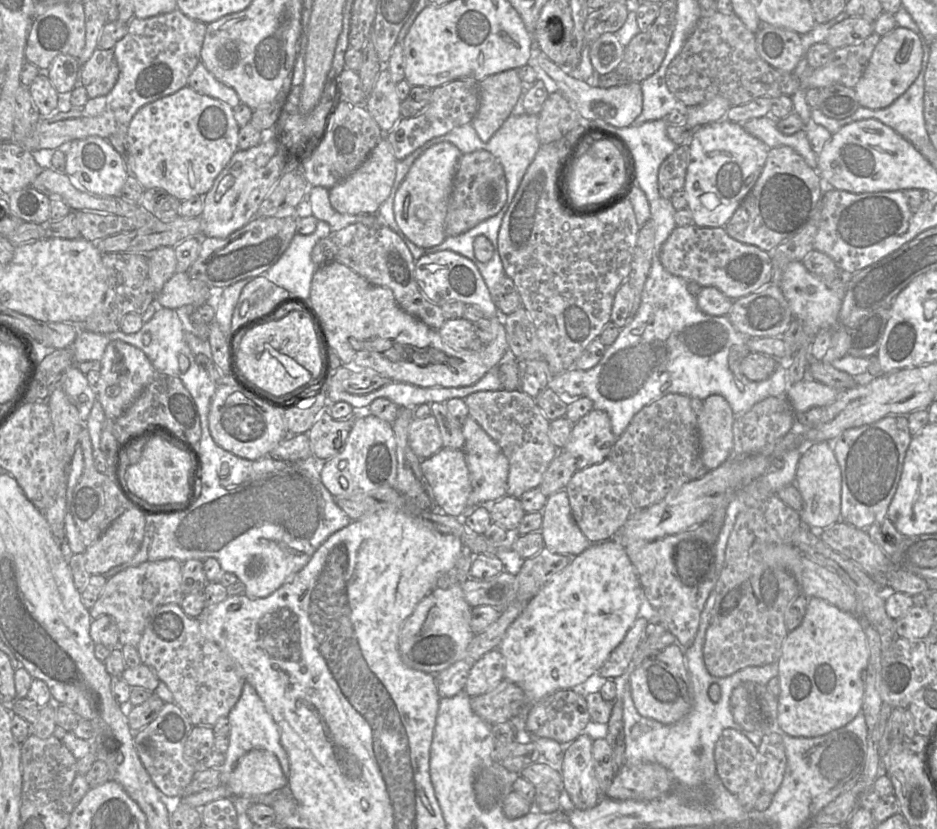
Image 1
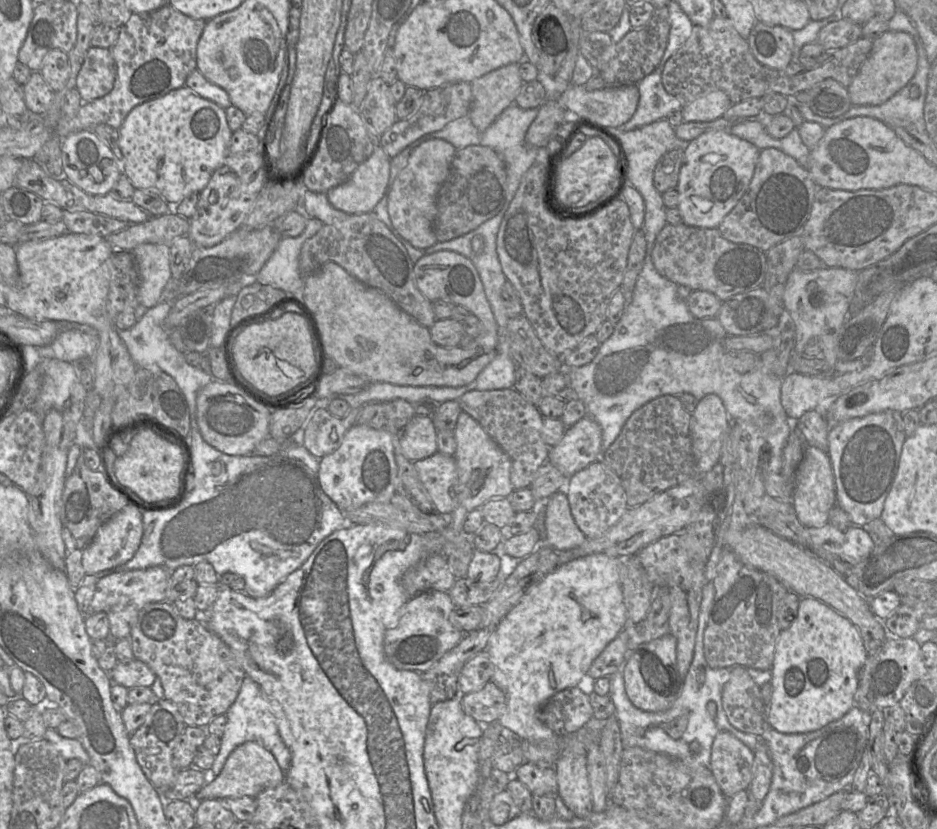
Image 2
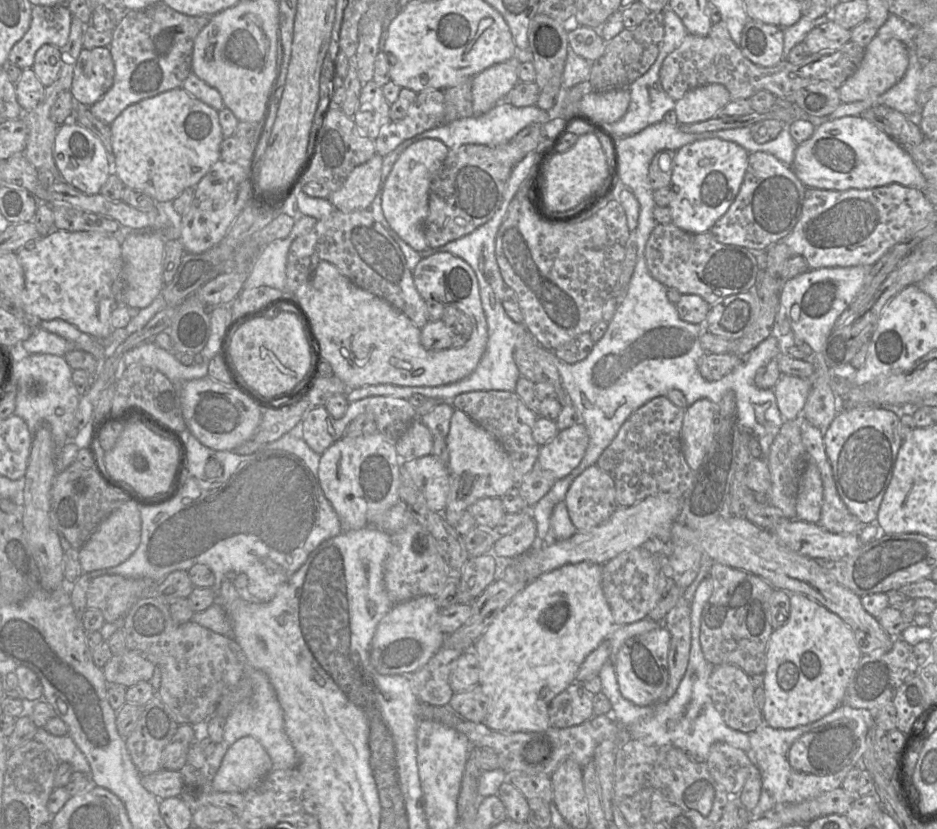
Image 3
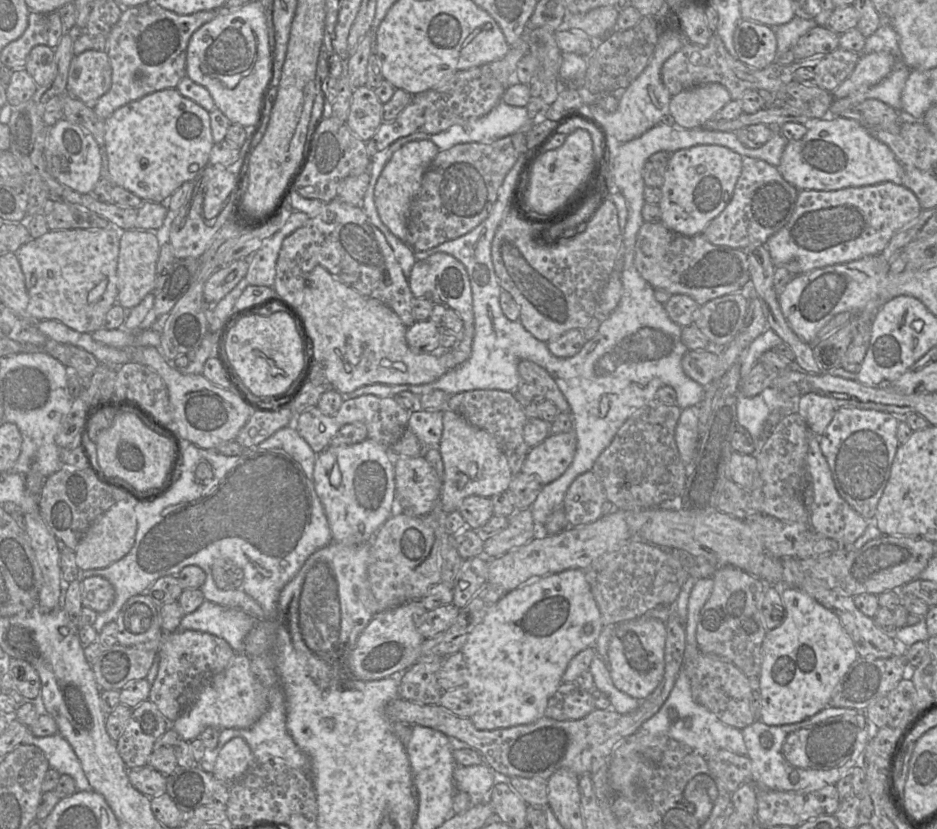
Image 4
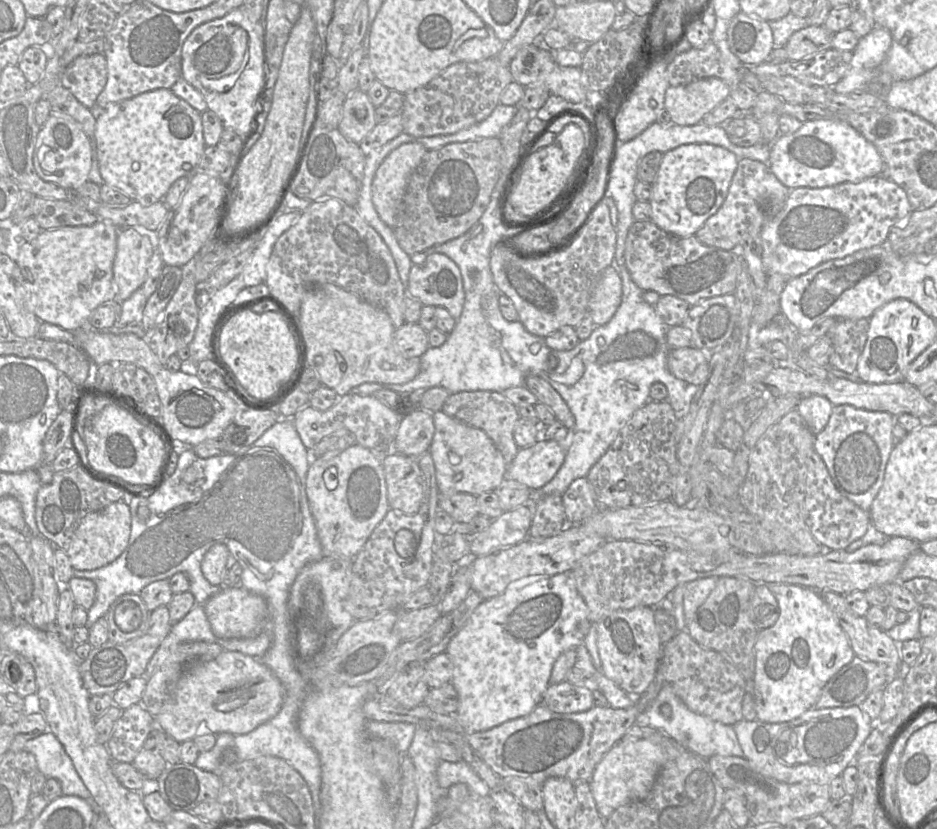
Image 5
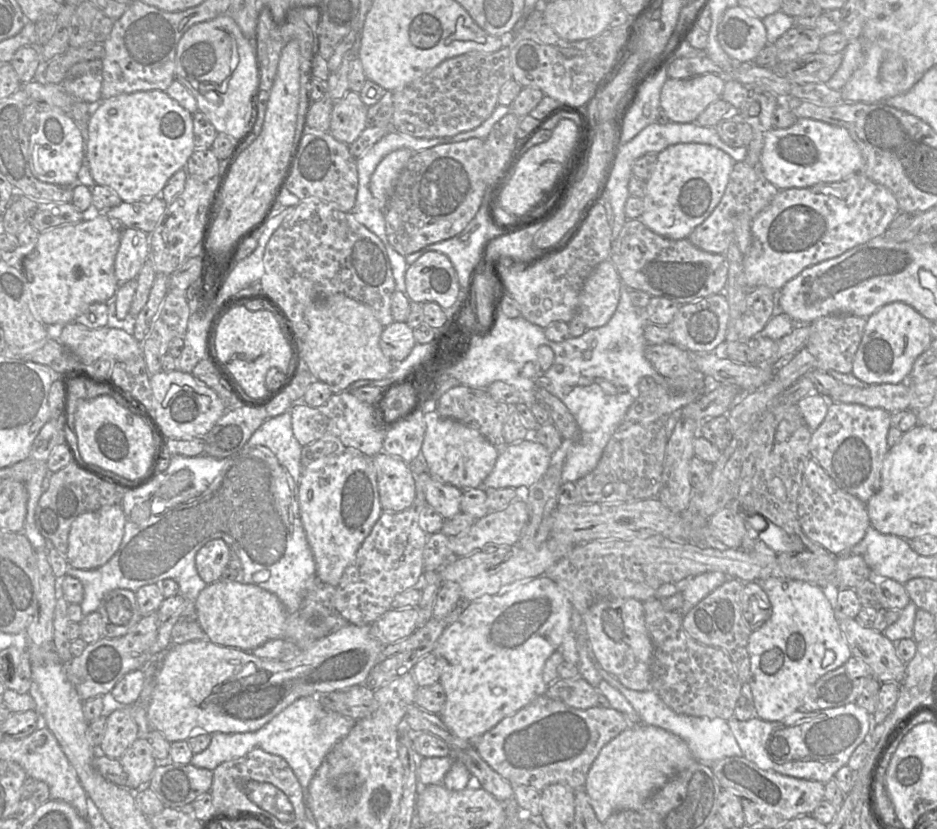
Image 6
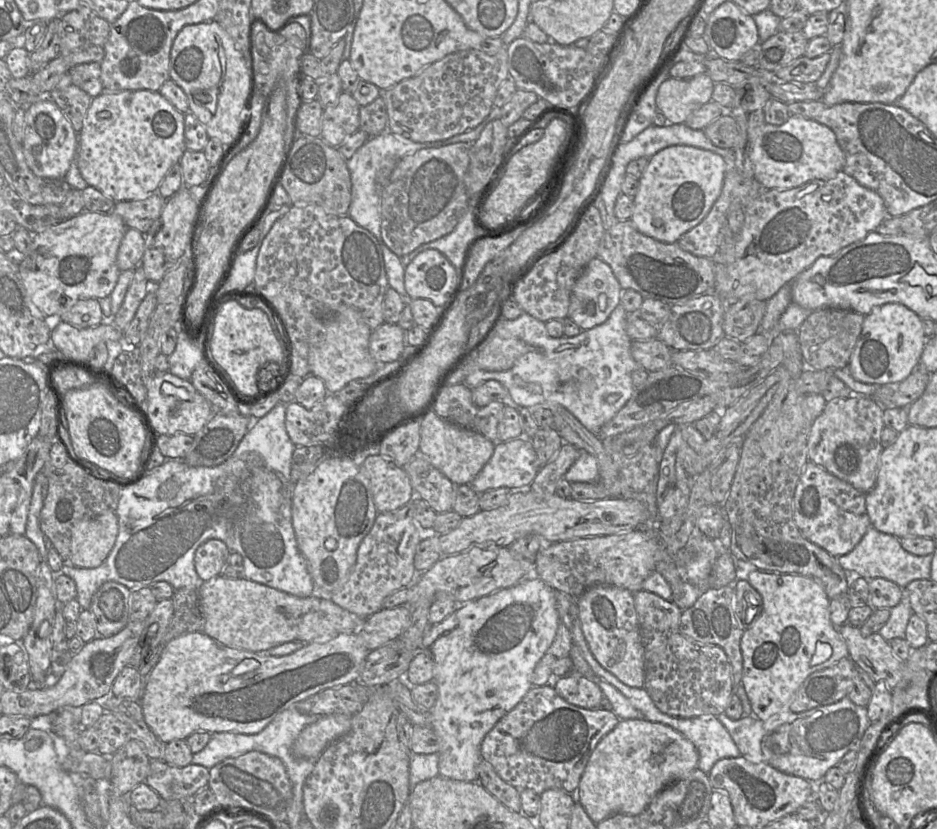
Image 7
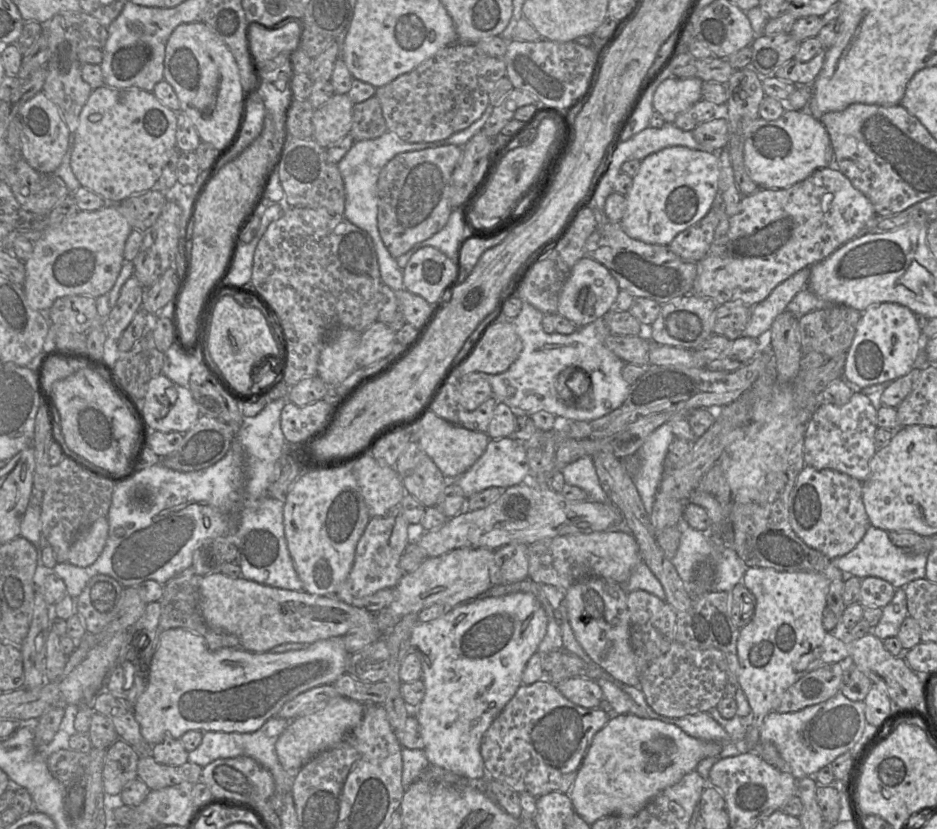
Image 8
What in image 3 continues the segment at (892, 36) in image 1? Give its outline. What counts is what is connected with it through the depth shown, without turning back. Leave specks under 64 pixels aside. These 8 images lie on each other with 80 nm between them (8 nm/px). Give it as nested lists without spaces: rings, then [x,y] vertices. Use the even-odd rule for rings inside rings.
[[[874,37],[865,47],[864,57],[856,71],[838,89],[842,103],[864,101],[879,96],[897,84],[904,76],[909,65],[909,51],[897,39],[881,40]]]

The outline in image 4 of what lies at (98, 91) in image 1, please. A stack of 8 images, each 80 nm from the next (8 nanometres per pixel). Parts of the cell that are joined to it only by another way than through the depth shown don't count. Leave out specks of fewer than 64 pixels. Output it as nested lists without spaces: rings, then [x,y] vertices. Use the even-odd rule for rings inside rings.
[[[87,50],[73,57],[67,79],[67,93],[94,108],[112,84],[112,68],[106,51]]]

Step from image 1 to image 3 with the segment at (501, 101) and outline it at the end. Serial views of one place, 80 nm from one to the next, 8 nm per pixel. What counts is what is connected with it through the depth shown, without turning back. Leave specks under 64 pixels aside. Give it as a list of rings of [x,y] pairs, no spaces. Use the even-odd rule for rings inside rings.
[[[517,57],[495,64],[472,78],[473,115],[489,112],[520,82]]]

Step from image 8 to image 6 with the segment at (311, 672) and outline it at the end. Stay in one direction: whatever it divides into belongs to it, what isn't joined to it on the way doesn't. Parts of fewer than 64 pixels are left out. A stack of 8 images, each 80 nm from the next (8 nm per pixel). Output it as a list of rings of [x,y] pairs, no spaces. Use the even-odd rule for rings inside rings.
[[[346,624],[322,638],[289,660],[268,660],[249,651],[220,646],[210,640],[190,641],[168,648],[162,660],[151,699],[146,707],[150,723],[170,743],[187,741],[197,733],[253,732],[281,713],[299,698],[320,695],[365,682],[377,664],[384,645],[370,632],[370,626]]]

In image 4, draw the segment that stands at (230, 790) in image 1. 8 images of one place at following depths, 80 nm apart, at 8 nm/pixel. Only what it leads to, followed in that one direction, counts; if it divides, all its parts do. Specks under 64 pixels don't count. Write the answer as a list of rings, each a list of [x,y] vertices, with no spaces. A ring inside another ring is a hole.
[[[241,737],[232,738],[221,749],[213,769],[213,776],[226,784],[237,780],[255,761],[255,757]]]

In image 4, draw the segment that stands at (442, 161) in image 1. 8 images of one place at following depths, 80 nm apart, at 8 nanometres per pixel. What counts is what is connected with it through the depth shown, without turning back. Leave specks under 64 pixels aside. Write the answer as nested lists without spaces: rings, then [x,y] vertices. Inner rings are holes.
[[[430,140],[412,141],[393,153],[385,164],[374,187],[374,204],[381,221],[402,242],[406,242],[407,217],[412,202],[419,193],[424,173],[439,153]]]

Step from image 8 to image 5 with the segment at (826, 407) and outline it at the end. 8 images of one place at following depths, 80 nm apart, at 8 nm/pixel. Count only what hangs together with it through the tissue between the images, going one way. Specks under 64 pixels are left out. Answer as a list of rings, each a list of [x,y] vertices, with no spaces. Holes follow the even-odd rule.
[[[836,405],[826,427],[816,435],[814,449],[827,466],[838,491],[869,512],[882,487],[887,462],[894,448],[892,429],[896,417],[888,412]]]

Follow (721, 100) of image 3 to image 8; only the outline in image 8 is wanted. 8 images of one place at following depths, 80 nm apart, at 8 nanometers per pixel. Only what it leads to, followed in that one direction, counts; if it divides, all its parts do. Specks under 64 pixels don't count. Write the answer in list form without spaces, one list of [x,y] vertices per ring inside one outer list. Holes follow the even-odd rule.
[[[672,76],[664,80],[654,93],[654,110],[662,115],[666,123],[673,123],[680,113],[703,99],[702,84],[703,81],[698,77]]]

